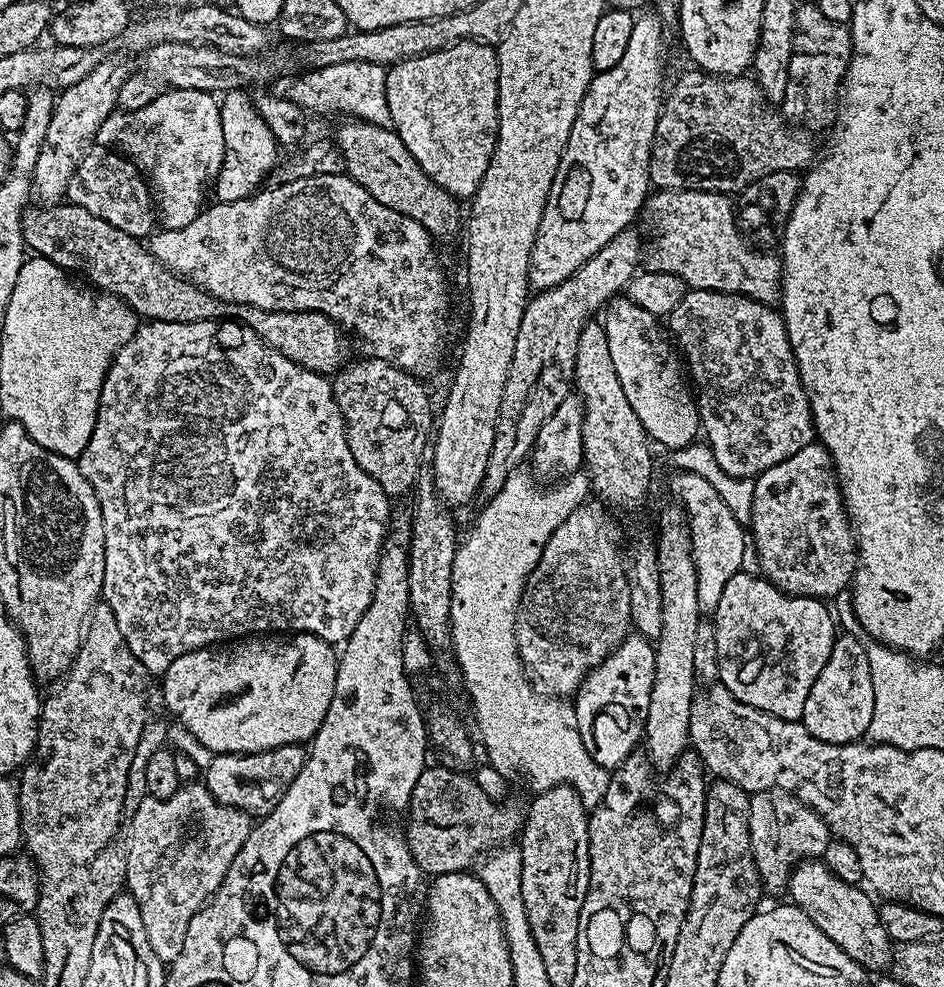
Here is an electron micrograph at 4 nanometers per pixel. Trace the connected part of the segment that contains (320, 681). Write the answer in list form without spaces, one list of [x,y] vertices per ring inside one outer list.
[[[309,632],[253,634],[199,648],[182,654],[182,658],[174,658],[162,674],[164,707],[202,746],[215,754],[265,752],[287,744],[303,745],[315,736],[322,726],[322,718],[326,718],[326,710],[330,710],[337,659],[338,652],[333,645]]]

